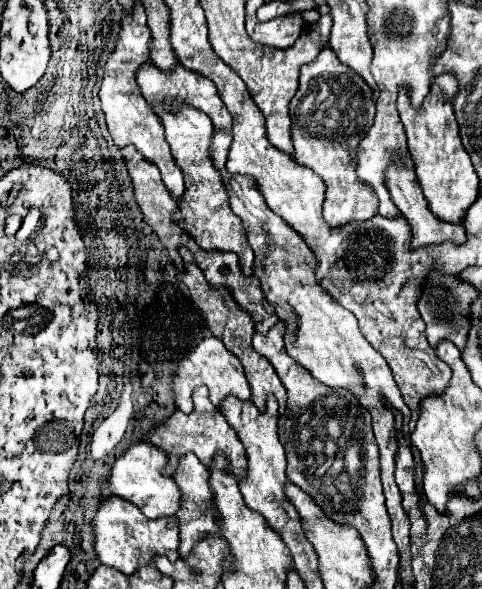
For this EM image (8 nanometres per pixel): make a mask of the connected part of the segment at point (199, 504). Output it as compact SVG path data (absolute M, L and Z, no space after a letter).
M185 454L179 460L177 472L171 476L181 490L181 508L177 510L175 518L179 522L179 556L187 556L191 548L205 536L205 534L219 534L217 520L213 518L213 500L209 488L209 470L197 460L195 454Z

